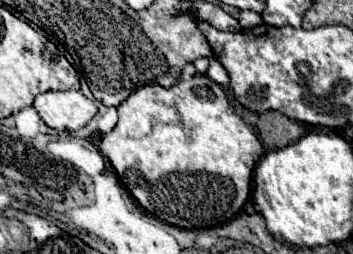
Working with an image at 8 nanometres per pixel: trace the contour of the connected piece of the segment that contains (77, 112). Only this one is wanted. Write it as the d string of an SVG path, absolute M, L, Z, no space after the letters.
M79 90L39 94L33 106L43 122L57 132L77 132L97 114L95 102Z

